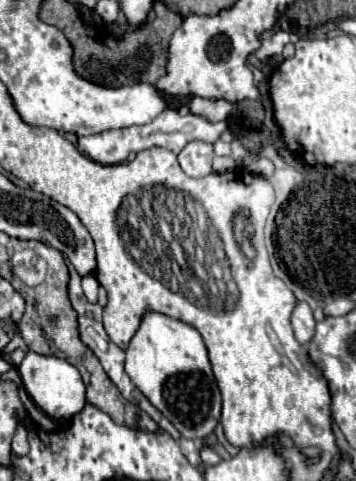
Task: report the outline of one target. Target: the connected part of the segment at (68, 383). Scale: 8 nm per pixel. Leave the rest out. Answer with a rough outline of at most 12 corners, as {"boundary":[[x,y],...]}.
{"boundary":[[28,351],[18,367],[48,417],[70,419],[86,405],[78,369]]}

